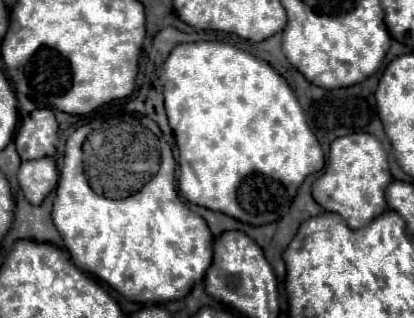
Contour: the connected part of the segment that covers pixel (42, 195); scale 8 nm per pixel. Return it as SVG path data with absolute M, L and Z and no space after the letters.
M50 157L38 161L24 161L18 171L18 183L24 197L32 205L40 205L58 183L58 171L54 161Z

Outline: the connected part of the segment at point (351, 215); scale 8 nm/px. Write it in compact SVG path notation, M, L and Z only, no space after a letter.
M352 133L350 137L338 137L330 145L326 171L312 183L312 197L326 211L342 215L350 229L360 229L386 209L384 193L390 181L392 175L382 143L370 133Z

